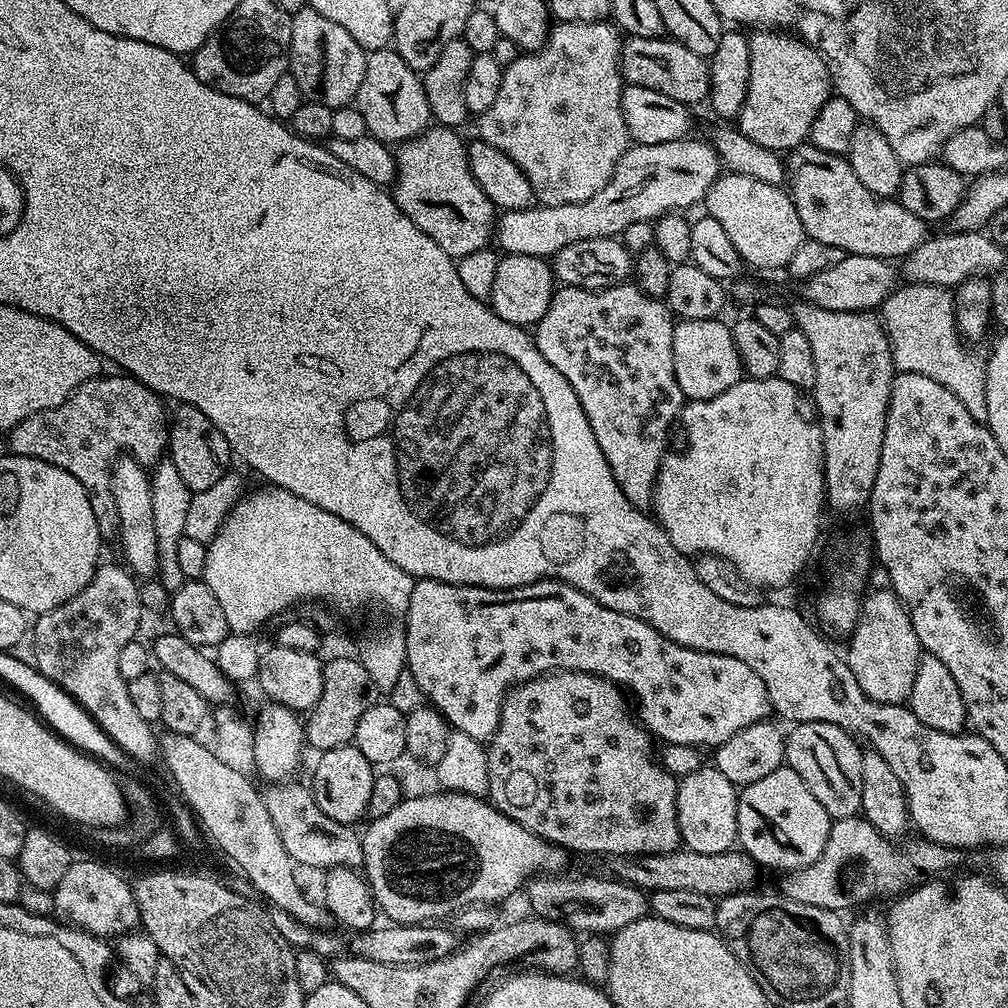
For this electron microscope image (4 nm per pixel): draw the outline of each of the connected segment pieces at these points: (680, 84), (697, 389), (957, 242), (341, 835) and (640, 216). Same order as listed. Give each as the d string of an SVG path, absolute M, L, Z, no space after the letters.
M628 36L620 45L620 74L625 85L646 86L658 90L666 98L674 98L689 106L704 104L710 90L709 61L686 50L686 46L671 38L660 36Z
M717 318L715 320L680 320L676 324L674 330L674 374L678 378L678 386L682 390L685 401L689 400L709 400L718 394L722 394L722 390L730 390L730 386L734 386L744 376L744 367L738 358L738 350L734 346L734 338L732 337L732 329L727 323L723 324L723 319Z
M947 231L941 236L929 235L909 256L903 257L904 272L902 268L902 276L907 283L933 284L939 288L952 290L957 284L967 280L991 277L1005 267L1005 248L995 244L983 231Z
M280 782L271 785L264 797L267 810L274 818L274 826L278 838L282 838L282 846L286 846L286 854L297 864L305 864L308 868L355 868L359 869L364 862L364 841L359 831L350 824L334 822L334 818L326 818L322 814L322 806L318 806L312 797L311 787L304 788L297 782Z
M685 138L674 142L658 142L657 144L633 143L622 154L610 182L594 194L594 198L586 198L586 202L574 202L566 206L546 206L540 204L522 210L505 212L497 219L494 229L494 240L501 244L508 254L526 254L527 256L555 257L562 246L570 246L570 242L582 242L586 238L619 237L634 222L657 221L669 212L688 210L691 204L699 205L710 190L710 186L721 175L720 156L707 139L692 140Z

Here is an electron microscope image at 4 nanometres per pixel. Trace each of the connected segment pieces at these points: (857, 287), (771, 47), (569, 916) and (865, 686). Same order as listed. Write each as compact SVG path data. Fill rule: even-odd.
M844 255L842 262L830 266L830 270L818 270L811 278L803 281L803 299L814 306L822 306L822 310L838 310L839 312L872 312L883 305L884 299L896 291L898 287L898 272L894 269L893 261L874 258L873 256Z
M756 30L753 33L748 36L750 82L746 102L738 117L738 130L746 134L746 138L758 142L758 146L766 146L775 152L787 154L808 140L808 131L812 128L818 110L822 110L822 106L833 95L834 77L828 61L805 40L784 30Z
M541 874L533 876L526 885L528 904L541 920L559 918L580 934L615 934L630 922L638 922L649 915L650 900L643 888L623 884L604 876L568 876L569 874Z
M883 587L865 595L860 617L847 641L846 659L854 678L858 678L858 686L870 699L883 704L904 704L910 690L914 690L914 674L918 674L922 649L907 606L891 587Z

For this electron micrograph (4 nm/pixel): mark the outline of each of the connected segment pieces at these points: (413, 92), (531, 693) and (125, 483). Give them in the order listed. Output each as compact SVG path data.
M392 46L368 53L366 74L362 74L362 86L358 86L354 107L362 114L368 135L389 146L413 140L429 127L432 120L423 79L410 66L406 66L406 62L402 62Z
M553 670L545 675L535 676L533 680L528 680L524 684L517 684L504 697L498 730L486 744L488 769L490 770L487 799L495 804L499 812L506 814L526 830L530 830L536 836L541 836L543 840L557 844L559 848L572 854L575 852L597 852L598 855L604 856L603 858L611 858L613 856L649 856L650 854L675 852L682 844L676 817L678 780L664 769L664 765L654 755L654 748L652 752L652 744L654 745L653 737L643 723L634 718L629 697L625 695L620 685L613 684L611 680L603 680L601 676L595 676L589 672Z
M120 456L112 464L110 490L114 494L114 506L118 506L118 538L122 540L124 550L123 563L129 572L137 578L155 577L160 571L160 555L158 554L158 533L154 526L154 506L150 499L152 482L150 472L143 464L139 464L133 456Z

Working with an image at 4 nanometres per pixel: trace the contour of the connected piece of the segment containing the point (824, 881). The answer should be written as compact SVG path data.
M857 814L841 820L833 820L822 854L818 854L818 858L810 862L810 866L785 871L781 875L784 877L780 880L779 895L785 896L790 902L802 902L802 906L818 906L831 912L843 913L844 908L850 907L851 904L864 904L867 900L874 899L875 896L888 896L891 892L907 893L925 878L936 878L941 874L951 873L956 870L951 870L951 868L958 867L964 860L965 853L959 848L947 848L923 838L915 839L905 839L904 848L895 848L892 845L895 843L878 830L874 830L874 826L870 826L870 822L865 820L863 815Z

